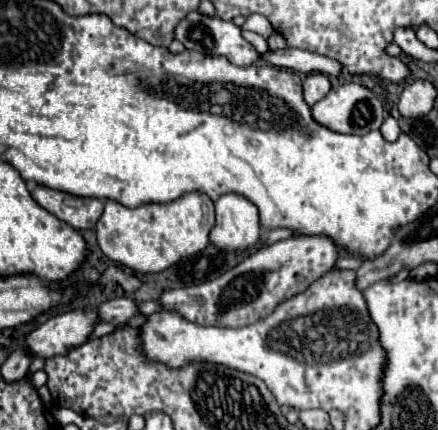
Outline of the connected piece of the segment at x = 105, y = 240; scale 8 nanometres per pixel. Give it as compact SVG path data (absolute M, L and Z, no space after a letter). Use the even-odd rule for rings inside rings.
M199 192L183 194L169 204L143 204L137 208L107 200L95 230L103 254L137 272L161 272L179 260L201 252L209 244L209 230L215 224L213 200Z

